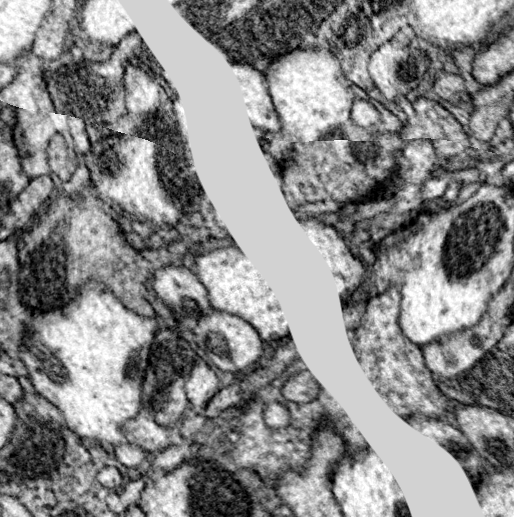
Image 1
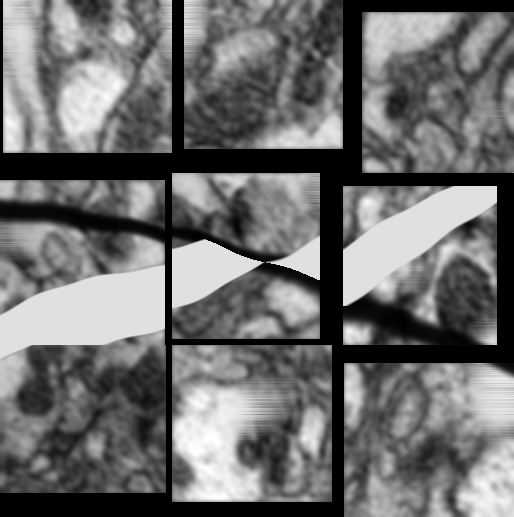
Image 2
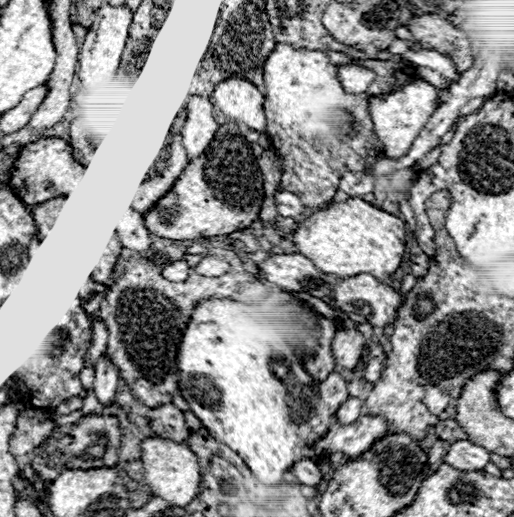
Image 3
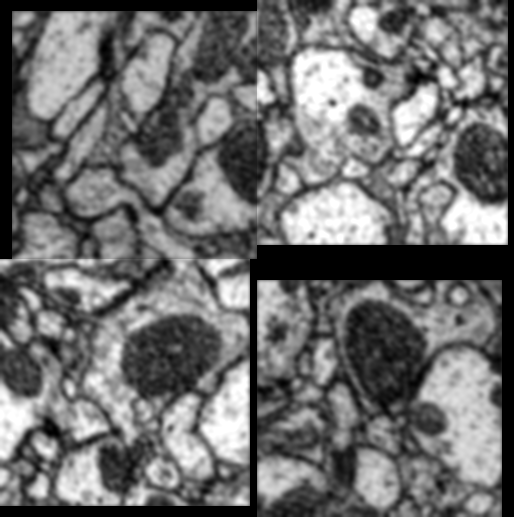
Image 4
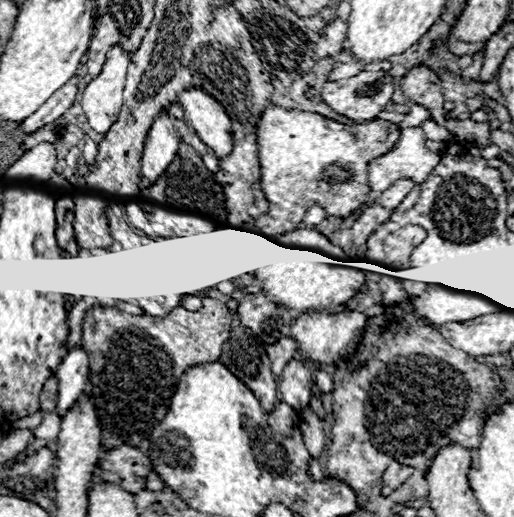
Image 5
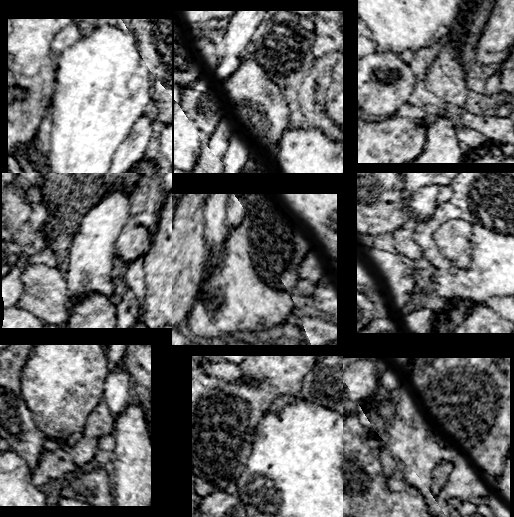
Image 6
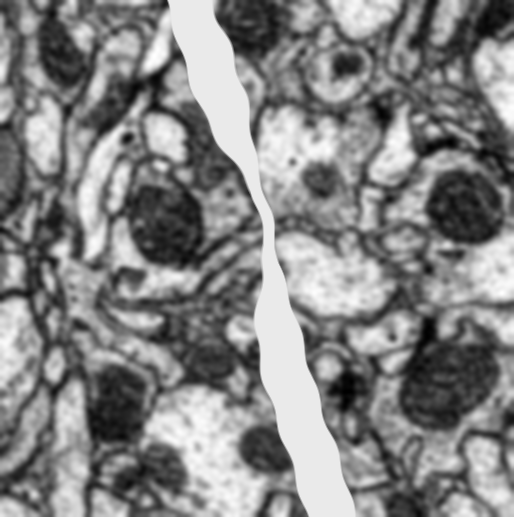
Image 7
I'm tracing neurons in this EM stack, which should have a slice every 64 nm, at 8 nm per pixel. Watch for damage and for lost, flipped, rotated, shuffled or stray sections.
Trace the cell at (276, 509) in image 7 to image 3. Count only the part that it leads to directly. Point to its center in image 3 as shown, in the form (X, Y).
(308, 473)

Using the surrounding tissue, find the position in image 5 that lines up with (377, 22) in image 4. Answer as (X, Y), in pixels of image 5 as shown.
(356, 89)

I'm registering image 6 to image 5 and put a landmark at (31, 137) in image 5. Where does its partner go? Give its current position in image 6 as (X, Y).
(96, 185)

